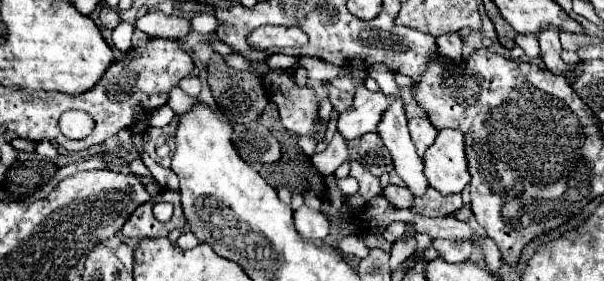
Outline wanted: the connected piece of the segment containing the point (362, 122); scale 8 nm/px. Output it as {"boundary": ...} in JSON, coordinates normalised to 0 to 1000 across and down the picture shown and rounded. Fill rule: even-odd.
{"boundary":[[[583,253],[583,274],[586,274],[586,310],[589,310],[586,367],[579,388],[563,402],[560,445],[556,445],[570,502],[583,502],[583,495],[599,488],[609,466],[623,466],[623,445],[632,402],[639,395],[642,367],[649,359],[632,324],[629,331],[609,324],[599,288],[599,253]]]}

